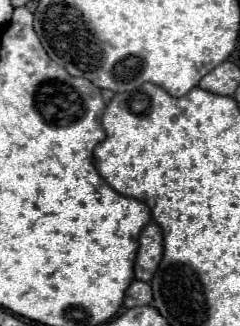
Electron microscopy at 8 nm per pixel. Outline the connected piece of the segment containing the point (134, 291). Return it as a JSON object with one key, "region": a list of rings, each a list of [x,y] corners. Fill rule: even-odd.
{"region":[[[132,281],[132,285],[126,291],[124,307],[136,307],[136,305],[150,305],[152,303],[152,287],[144,281]]]}

